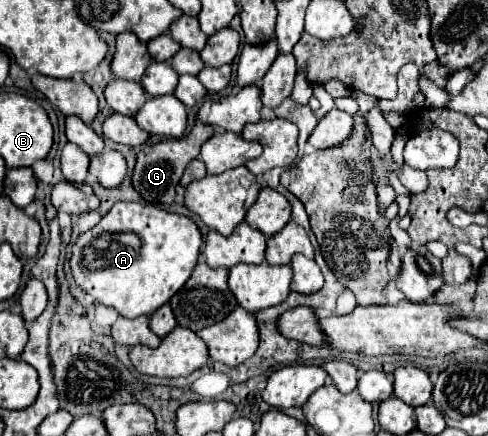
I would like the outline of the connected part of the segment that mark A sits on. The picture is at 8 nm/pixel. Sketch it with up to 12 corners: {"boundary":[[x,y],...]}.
{"boundary":[[117,202],[73,246],[75,282],[125,318],[191,276],[197,224]]}

